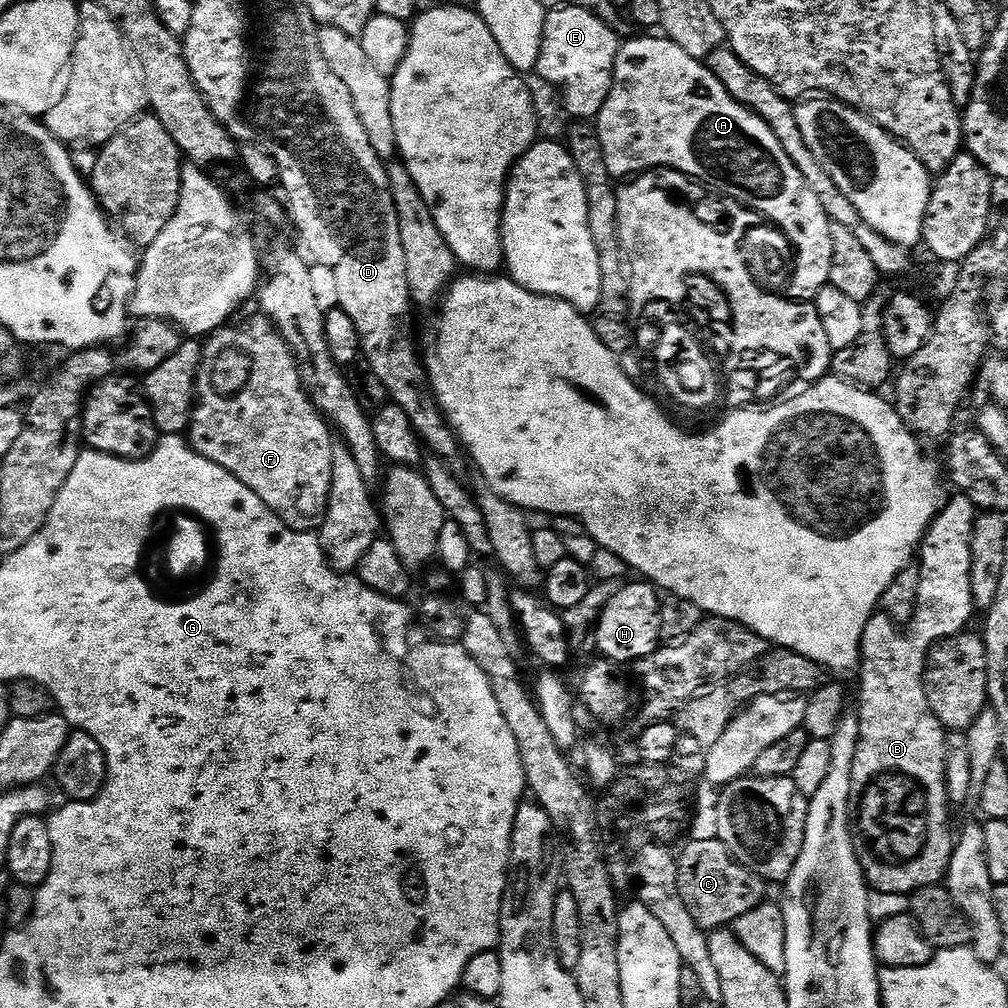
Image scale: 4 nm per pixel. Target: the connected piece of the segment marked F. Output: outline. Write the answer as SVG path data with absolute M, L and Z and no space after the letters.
M259 319L241 328L217 328L203 341L186 440L202 458L222 466L222 470L254 490L254 494L262 498L262 502L275 516L286 520L292 528L308 530L317 518L323 517L328 506L332 481L333 433L328 421L317 412L304 391L296 360L288 344L267 319Z

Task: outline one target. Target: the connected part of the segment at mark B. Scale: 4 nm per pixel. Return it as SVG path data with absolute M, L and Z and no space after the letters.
M952 494L952 497L947 497L946 503L941 507L940 512L934 518L932 525L928 527L928 533L925 534L923 540L920 541L920 547L918 549L918 567L920 570L920 581L918 582L918 598L916 599L916 609L912 615L911 620L908 621L906 626L897 626L890 617L883 614L874 614L866 622L864 627L864 637L860 643L860 667L858 669L858 677L860 676L860 708L858 707L858 715L860 717L860 741L858 742L858 750L854 754L854 766L852 767L852 799L850 801L851 807L854 809L854 843L856 846L856 854L860 857L860 868L864 871L864 879L869 889L885 892L886 894L898 894L902 897L907 897L909 894L916 892L920 888L931 888L939 885L941 881L947 877L948 867L950 866L950 858L952 857L952 849L954 847L954 832L952 836L952 828L948 825L948 808L950 809L950 801L948 798L948 783L946 782L946 762L948 761L948 742L946 739L946 729L938 722L938 718L934 714L934 710L930 710L930 702L926 698L924 693L924 663L928 661L928 651L940 641L950 638L951 636L958 636L961 632L965 631L969 627L968 624L972 620L972 612L977 611L976 603L972 597L972 591L970 590L970 566L972 565L972 559L970 558L970 546L972 545L972 539L974 538L974 526L976 525L976 518L978 515L978 509L975 504L972 503L970 498L959 494Z

